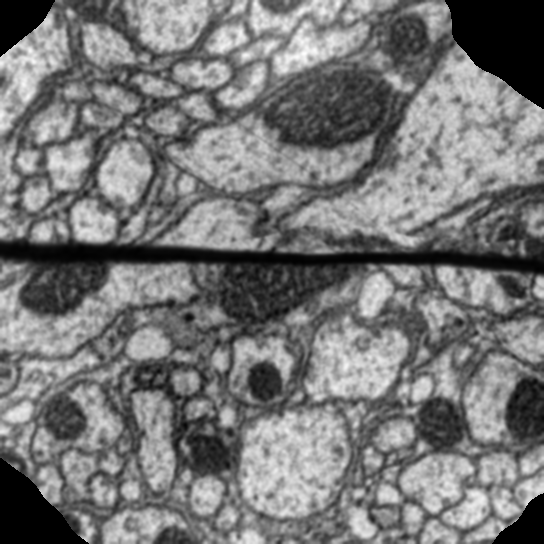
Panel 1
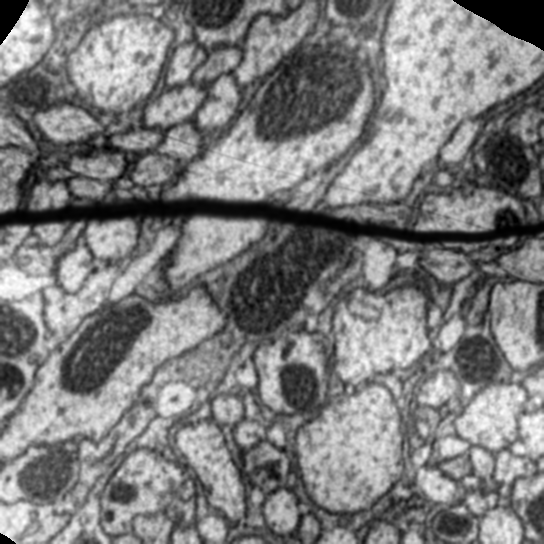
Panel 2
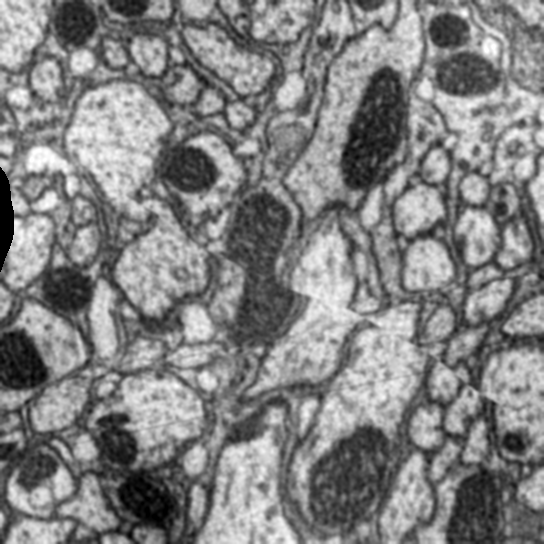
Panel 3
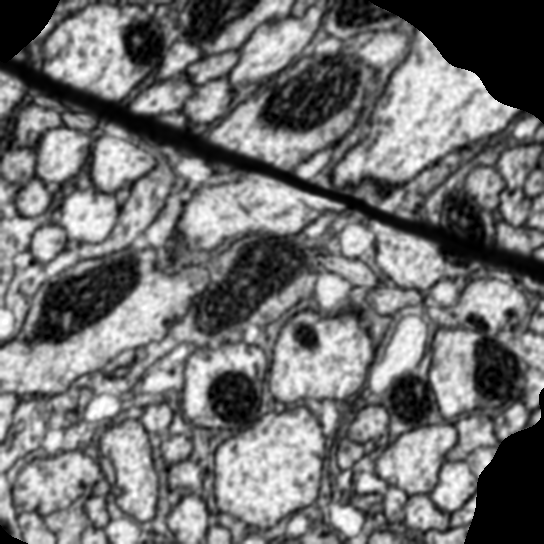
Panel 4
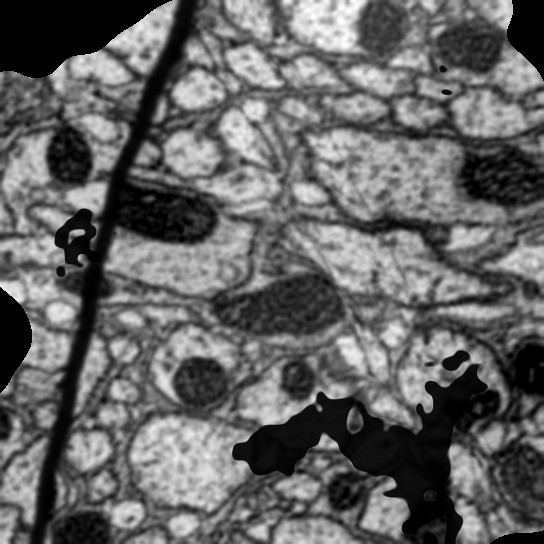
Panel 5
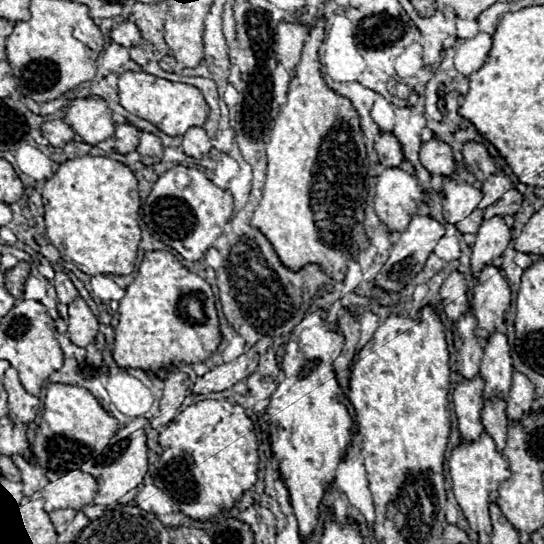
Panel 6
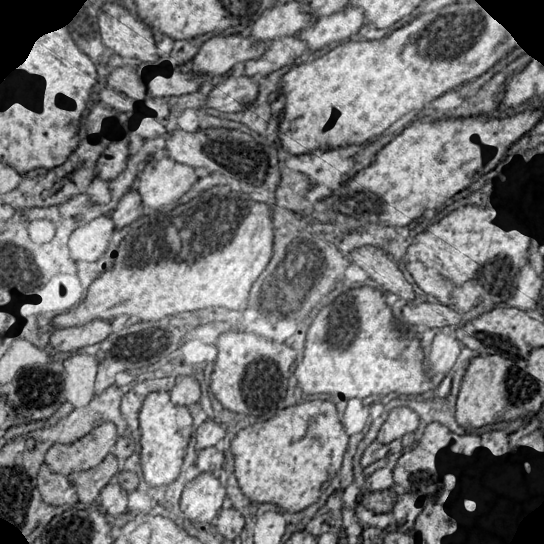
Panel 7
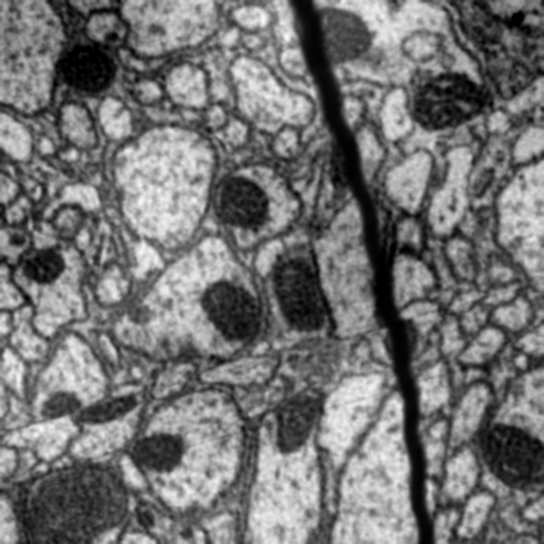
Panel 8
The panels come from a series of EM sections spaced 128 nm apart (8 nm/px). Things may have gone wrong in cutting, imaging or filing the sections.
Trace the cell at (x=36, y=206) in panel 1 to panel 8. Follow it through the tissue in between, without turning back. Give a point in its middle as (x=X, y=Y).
(x=459, y=250)

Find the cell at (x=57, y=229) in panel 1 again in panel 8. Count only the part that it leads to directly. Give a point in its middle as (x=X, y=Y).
(x=409, y=233)

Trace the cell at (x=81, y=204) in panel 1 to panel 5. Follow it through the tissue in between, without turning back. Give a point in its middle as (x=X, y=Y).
(x=188, y=152)

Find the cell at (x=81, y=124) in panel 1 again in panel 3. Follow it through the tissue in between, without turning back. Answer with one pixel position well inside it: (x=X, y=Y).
(x=483, y=275)

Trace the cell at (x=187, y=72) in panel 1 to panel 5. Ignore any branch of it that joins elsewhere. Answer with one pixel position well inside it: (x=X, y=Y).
(x=379, y=80)

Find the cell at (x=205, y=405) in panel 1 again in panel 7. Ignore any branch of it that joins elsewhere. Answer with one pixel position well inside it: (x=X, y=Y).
(x=208, y=432)

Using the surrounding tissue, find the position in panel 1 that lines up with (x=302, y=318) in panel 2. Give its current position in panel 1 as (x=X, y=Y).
(x=287, y=319)

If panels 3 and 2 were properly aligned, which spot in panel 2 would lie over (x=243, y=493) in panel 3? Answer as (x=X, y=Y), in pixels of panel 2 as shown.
(x=421, y=119)

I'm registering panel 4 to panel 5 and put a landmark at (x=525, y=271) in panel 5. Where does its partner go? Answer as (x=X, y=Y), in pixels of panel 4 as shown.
(x=406, y=141)

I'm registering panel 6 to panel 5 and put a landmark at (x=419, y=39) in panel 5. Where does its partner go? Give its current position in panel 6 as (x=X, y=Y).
(x=540, y=386)

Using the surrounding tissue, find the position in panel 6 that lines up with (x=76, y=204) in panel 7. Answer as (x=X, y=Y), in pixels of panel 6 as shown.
(x=412, y=119)

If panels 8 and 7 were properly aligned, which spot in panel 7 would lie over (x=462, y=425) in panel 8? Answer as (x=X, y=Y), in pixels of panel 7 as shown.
(x=251, y=46)

